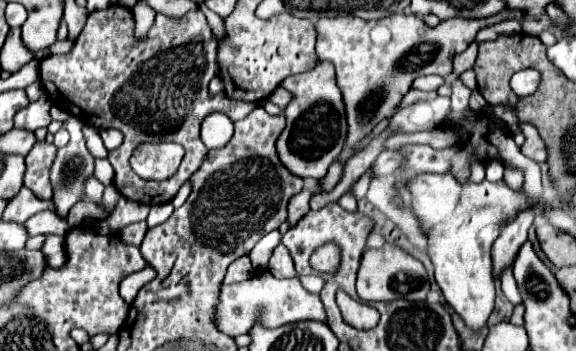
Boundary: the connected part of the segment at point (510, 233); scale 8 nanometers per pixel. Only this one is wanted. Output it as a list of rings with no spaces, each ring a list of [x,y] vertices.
[[[530,208],[520,212],[518,218],[512,224],[504,226],[504,230],[500,232],[498,240],[492,246],[492,272],[496,278],[500,278],[502,272],[514,264],[516,252],[526,242],[526,234],[532,222],[534,222],[534,210]]]

